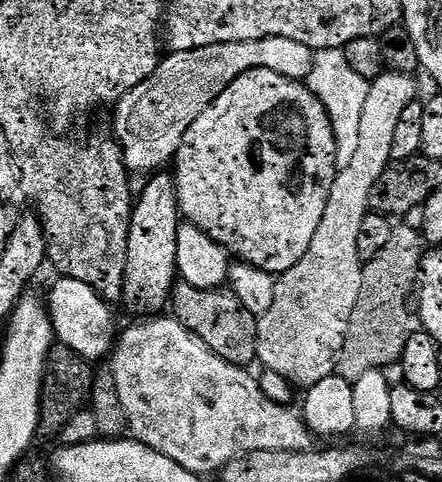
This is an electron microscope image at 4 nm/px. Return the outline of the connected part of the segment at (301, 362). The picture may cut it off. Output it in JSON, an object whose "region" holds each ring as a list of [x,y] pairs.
{"region":[[[383,71],[370,82],[364,111],[360,111],[360,127],[354,137],[350,158],[346,166],[334,174],[334,182],[324,207],[324,219],[312,235],[312,247],[304,251],[304,259],[274,282],[272,307],[258,322],[258,356],[262,369],[280,375],[291,386],[302,391],[336,373],[338,353],[344,347],[348,323],[360,297],[362,266],[358,244],[360,227],[366,214],[371,212],[370,196],[376,179],[384,175],[391,165],[392,139],[404,107],[408,107],[418,94],[415,78],[408,73]]]}

